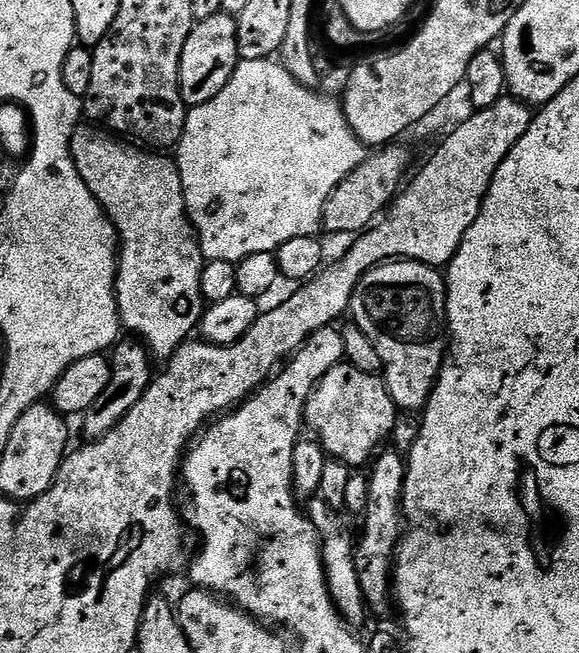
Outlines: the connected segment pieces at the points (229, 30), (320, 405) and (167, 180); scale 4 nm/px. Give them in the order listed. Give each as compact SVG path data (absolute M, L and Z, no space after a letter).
M216 10L213 16L197 19L192 26L190 38L186 38L186 46L180 59L180 93L188 108L197 108L200 104L210 102L226 82L234 74L240 63L238 54L238 38L236 37L235 15L228 15L223 10Z
M342 362L327 372L310 394L304 407L304 424L312 427L311 435L331 459L349 466L367 465L377 455L380 440L391 437L397 415L396 404L377 373L363 372Z
M81 126L76 129L72 135L72 157L78 166L78 174L82 174L82 182L90 186L96 201L104 208L104 213L112 219L112 224L116 228L118 244L118 263L116 265L116 308L120 311L120 322L125 329L133 332L133 337L143 340L148 350L161 360L171 359L173 353L177 351L181 344L185 343L191 334L195 333L200 326L200 317L204 315L206 301L200 292L200 275L204 273L205 259L204 253L200 250L200 241L196 239L196 230L192 226L192 220L188 217L188 207L186 198L182 190L182 178L180 177L180 168L176 165L175 159L171 155L161 154L156 150L145 150L132 142L125 142L107 131L101 130L96 126Z

